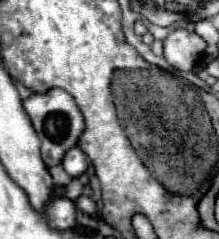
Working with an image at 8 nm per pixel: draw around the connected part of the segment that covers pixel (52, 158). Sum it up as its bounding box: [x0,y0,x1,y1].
[24,89,84,167]

